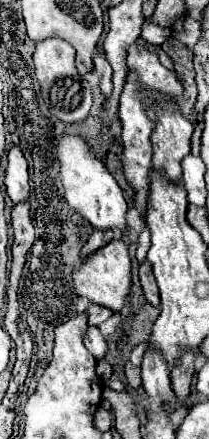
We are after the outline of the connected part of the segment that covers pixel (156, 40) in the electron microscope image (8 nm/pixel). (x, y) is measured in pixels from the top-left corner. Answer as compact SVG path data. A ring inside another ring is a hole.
M145 20L142 25L141 37L152 45L160 46L170 36L171 29L153 24L149 20Z

